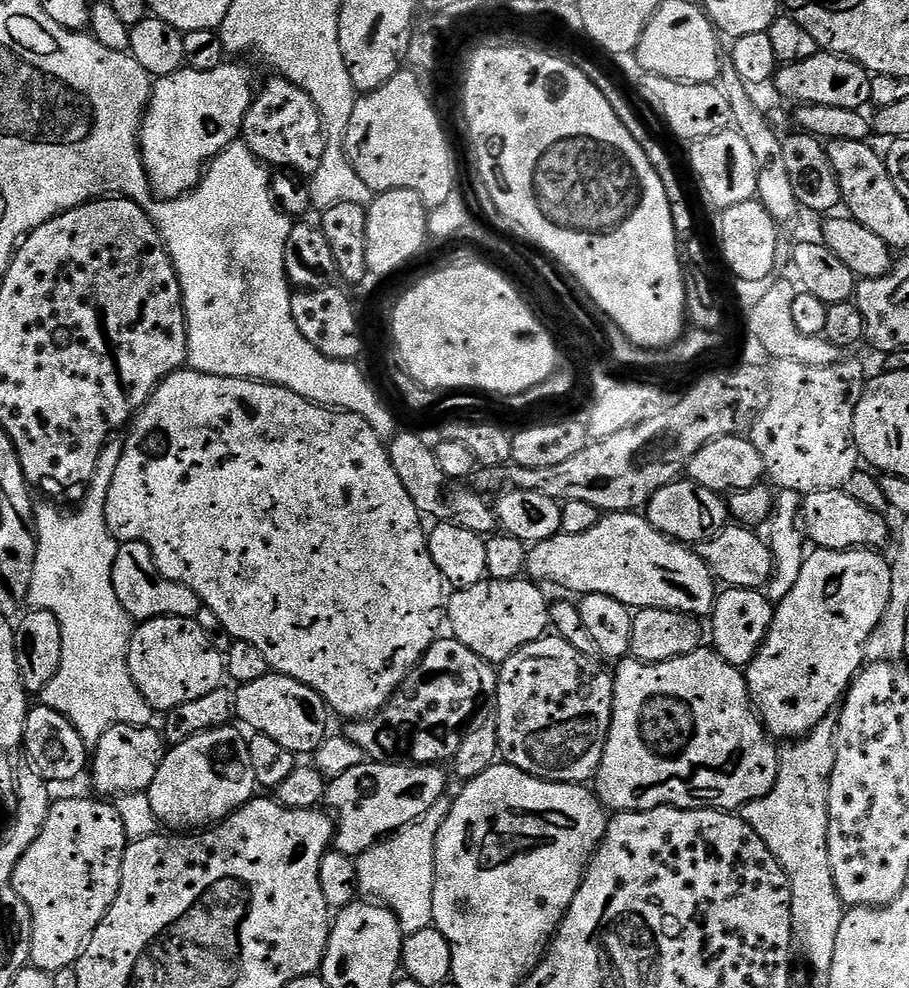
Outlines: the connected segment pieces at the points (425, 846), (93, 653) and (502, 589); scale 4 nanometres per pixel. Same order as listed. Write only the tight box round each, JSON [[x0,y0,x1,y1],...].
[[355,810,444,933],[27,503,154,746],[446,578,550,666]]

